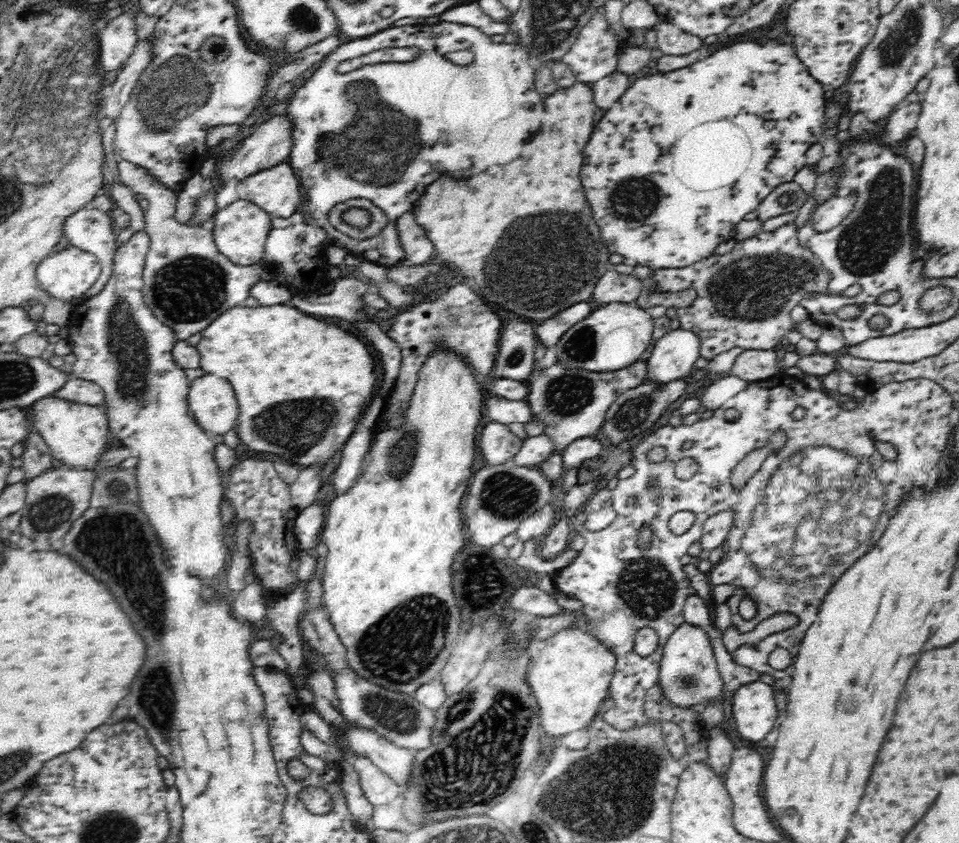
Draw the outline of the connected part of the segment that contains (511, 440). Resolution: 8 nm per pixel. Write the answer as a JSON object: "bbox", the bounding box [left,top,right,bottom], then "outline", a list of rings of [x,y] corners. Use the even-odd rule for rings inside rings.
{"bbox":[479,422,523,465],"outline":[[[499,422],[488,423],[481,431],[479,449],[490,465],[502,465],[513,461],[522,450],[523,439]]]}

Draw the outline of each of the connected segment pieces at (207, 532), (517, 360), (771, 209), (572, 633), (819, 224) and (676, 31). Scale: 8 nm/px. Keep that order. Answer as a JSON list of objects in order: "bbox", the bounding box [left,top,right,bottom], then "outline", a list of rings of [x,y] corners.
[{"bbox":[68,230,227,580],"outline":[[[145,230],[135,232],[127,242],[121,243],[114,251],[112,276],[104,290],[74,306],[68,323],[69,339],[73,344],[71,353],[76,356],[71,376],[95,382],[104,389],[108,402],[108,426],[132,450],[136,459],[133,471],[137,480],[138,502],[148,514],[155,534],[162,538],[168,554],[176,558],[174,566],[186,564],[186,568],[196,570],[202,580],[212,580],[212,576],[222,574],[218,570],[224,568],[227,554],[220,504],[224,499],[224,489],[214,456],[218,442],[198,425],[189,412],[187,399],[191,383],[186,368],[178,365],[173,353],[178,342],[177,331],[156,318],[144,301],[143,269],[149,244],[150,235]]]},{"bbox":[493,318,539,383],"outline":[[[519,318],[503,327],[501,345],[493,368],[495,376],[523,383],[528,381],[537,368],[534,366],[534,356],[539,342],[536,326],[535,322]]]},{"bbox":[758,181,806,220],"outline":[[[790,181],[774,188],[758,206],[758,220],[772,218],[774,216],[782,216],[782,214],[790,214],[797,212],[799,208],[804,206],[806,202],[806,192],[802,190],[800,184]]]},{"bbox":[529,626,616,736],"outline":[[[578,626],[559,630],[541,642],[530,666],[529,683],[542,709],[542,726],[548,734],[564,736],[586,729],[603,702],[609,698],[610,682],[616,672],[616,653],[601,639]]]},{"bbox":[811,192,858,232],"outline":[[[854,192],[847,196],[835,195],[834,198],[826,200],[822,206],[816,207],[812,212],[811,223],[814,230],[826,232],[836,228],[856,208],[856,202],[858,202],[858,193]]]},{"bbox":[654,22,703,55],"outline":[[[670,22],[656,23],[654,29],[657,34],[658,49],[664,55],[688,54],[702,46],[703,39]]]}]

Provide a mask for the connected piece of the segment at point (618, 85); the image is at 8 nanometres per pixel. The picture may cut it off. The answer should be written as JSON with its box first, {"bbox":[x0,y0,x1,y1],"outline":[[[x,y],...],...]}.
{"bbox":[590,70,630,111],"outline":[[[616,70],[590,85],[592,86],[597,108],[608,111],[617,101],[617,98],[620,98],[630,86],[630,76]]]}

